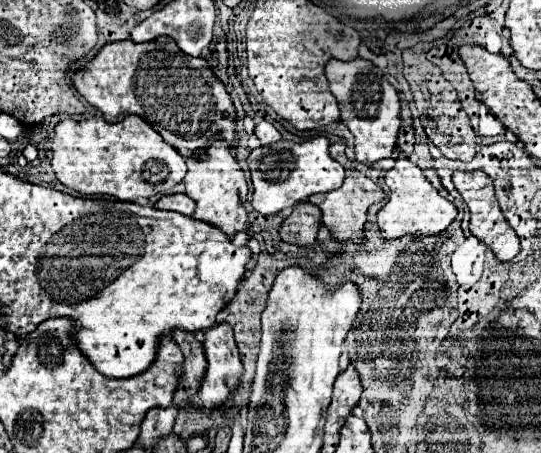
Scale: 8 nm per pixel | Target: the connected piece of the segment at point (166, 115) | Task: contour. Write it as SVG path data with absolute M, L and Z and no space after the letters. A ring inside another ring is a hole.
M158 37L148 43L134 43L130 39L106 43L82 69L72 71L72 85L104 115L108 123L118 123L126 115L140 115L144 121L152 123L152 127L182 155L194 155L196 151L206 149L216 137L224 137L232 145L236 111L230 95L202 57L194 59L182 53L170 37Z

